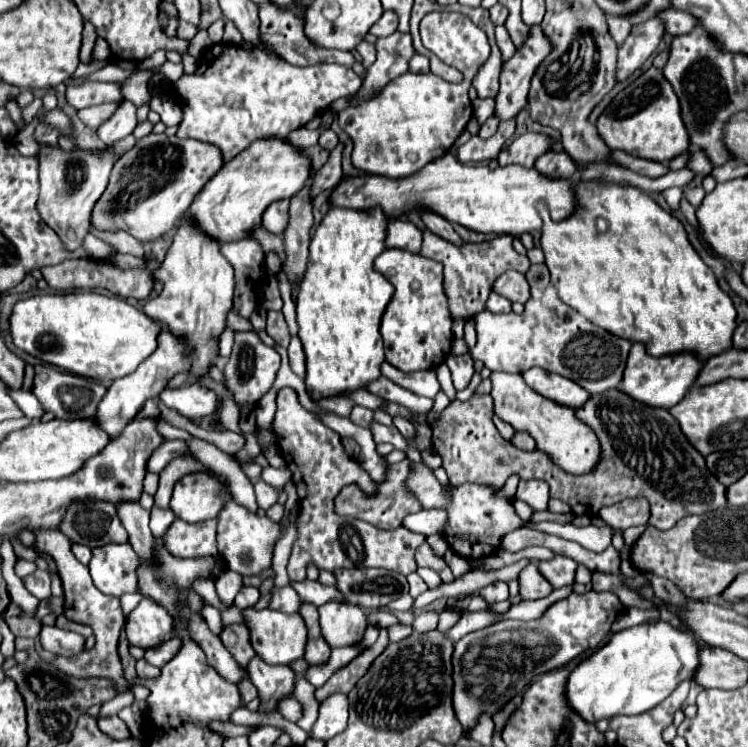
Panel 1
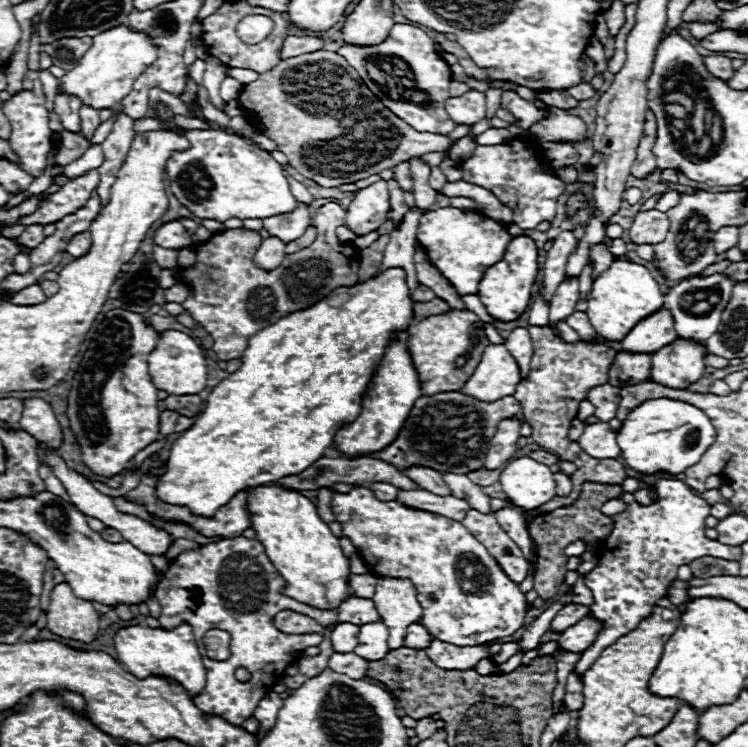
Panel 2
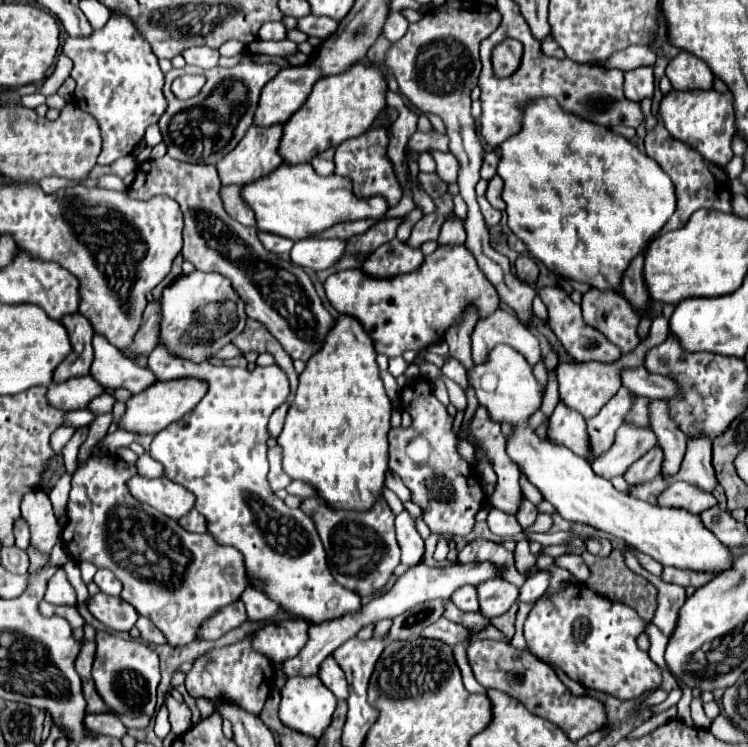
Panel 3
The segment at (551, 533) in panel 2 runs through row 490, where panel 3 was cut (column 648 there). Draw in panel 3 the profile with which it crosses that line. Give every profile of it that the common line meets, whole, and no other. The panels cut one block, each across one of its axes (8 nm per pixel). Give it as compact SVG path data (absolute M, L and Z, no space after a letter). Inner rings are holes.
M612 550L610 556L608 556L608 558L602 558L602 560L600 560L598 556L594 556L594 554L590 554L590 552L582 552L582 558L584 558L584 562L588 564L588 568L590 568L590 572L592 572L592 576L590 576L590 580L586 582L586 586L590 586L594 592L598 592L598 594L602 594L602 596L606 596L606 598L610 598L610 600L614 600L614 602L622 602L622 604L632 606L634 610L638 610L638 614L640 614L642 618L646 618L646 622L650 622L650 620L654 618L656 606L658 606L658 604L656 604L656 594L658 594L658 590L654 588L654 584L644 582L642 576L634 574L634 572L624 564L624 556L622 556L620 550Z

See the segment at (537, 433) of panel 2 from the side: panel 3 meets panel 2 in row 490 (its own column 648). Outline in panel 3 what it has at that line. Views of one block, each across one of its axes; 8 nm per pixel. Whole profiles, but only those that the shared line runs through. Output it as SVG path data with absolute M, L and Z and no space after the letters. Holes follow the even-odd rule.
M626 550L624 552L624 558L626 558L626 566L630 570L634 570L636 574L644 576L646 580L650 580L656 588L658 588L658 610L656 610L656 616L654 616L654 624L660 628L662 634L666 636L672 636L674 628L676 628L676 622L678 622L678 610L682 608L682 604L686 602L686 594L684 594L684 588L682 586L676 586L676 584L668 584L668 582L662 582L658 576L650 574L648 570L644 570L636 558L634 552Z

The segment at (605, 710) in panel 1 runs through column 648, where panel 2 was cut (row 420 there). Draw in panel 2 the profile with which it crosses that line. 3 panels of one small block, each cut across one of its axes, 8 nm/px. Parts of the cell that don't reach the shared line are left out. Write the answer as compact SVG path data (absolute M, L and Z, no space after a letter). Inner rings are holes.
M658 398L640 404L628 414L618 430L618 446L622 450L620 456L632 470L648 476L658 472L676 476L702 458L706 448L714 442L714 436L714 426L702 410L680 400Z

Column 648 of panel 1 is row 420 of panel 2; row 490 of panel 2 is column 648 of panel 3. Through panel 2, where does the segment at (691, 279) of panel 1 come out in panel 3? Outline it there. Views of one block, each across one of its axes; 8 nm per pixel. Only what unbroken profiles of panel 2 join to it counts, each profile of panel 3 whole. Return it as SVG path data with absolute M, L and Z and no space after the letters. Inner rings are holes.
M536 98L526 102L526 106L520 106L522 110L522 124L520 124L520 132L510 136L508 140L504 140L498 148L500 148L500 162L496 168L496 174L504 180L504 188L502 188L502 200L506 202L506 214L508 214L508 226L510 230L526 244L528 252L532 258L540 260L546 264L548 270L558 272L570 280L576 282L584 282L590 284L594 288L606 290L606 288L614 288L620 284L622 280L622 272L626 270L626 266L630 264L630 260L640 254L646 246L646 242L650 240L652 234L656 234L666 222L668 218L674 214L676 210L676 198L674 198L674 186L670 182L670 178L662 172L662 168L648 158L644 152L640 152L630 140L626 140L624 136L612 132L606 126L582 120L570 112L564 112L562 106L554 100L554 98Z

